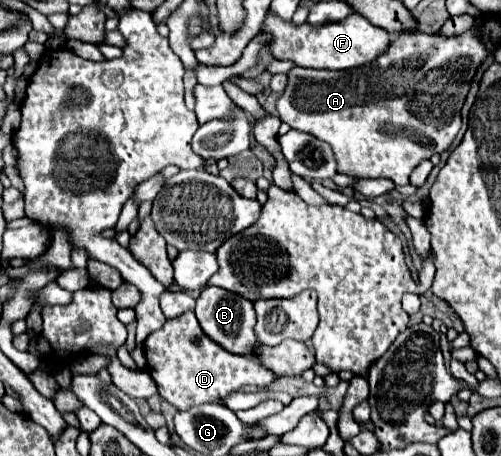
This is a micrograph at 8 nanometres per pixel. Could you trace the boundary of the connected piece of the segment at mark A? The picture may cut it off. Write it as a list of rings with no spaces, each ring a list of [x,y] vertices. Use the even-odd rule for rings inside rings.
[[[475,25],[457,37],[439,37],[435,33],[397,35],[387,53],[373,61],[373,65],[365,65],[365,69],[291,69],[289,85],[277,101],[279,119],[293,129],[313,133],[321,141],[333,145],[339,173],[361,179],[387,177],[395,181],[395,185],[407,185],[411,171],[421,163],[421,159],[429,159],[435,147],[437,153],[445,151],[455,139],[461,129],[461,107],[469,91],[469,81],[485,57]]]

